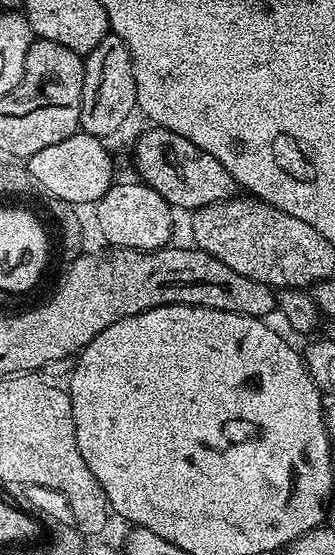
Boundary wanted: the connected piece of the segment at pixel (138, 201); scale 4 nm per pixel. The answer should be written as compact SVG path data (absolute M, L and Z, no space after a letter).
M135 182L136 184L113 183L110 190L101 200L94 205L96 220L100 223L100 232L105 236L107 243L113 248L133 248L139 252L153 252L159 248L169 247L172 240L172 205L158 194L148 184Z

